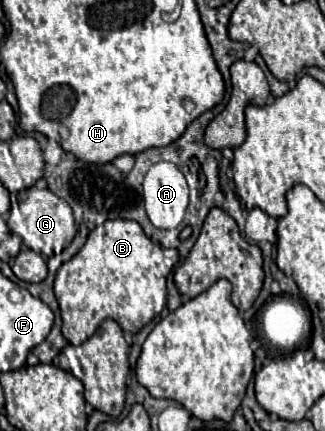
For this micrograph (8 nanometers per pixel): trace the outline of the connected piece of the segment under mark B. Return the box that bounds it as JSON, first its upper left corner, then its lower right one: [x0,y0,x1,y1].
[54,220,166,346]

